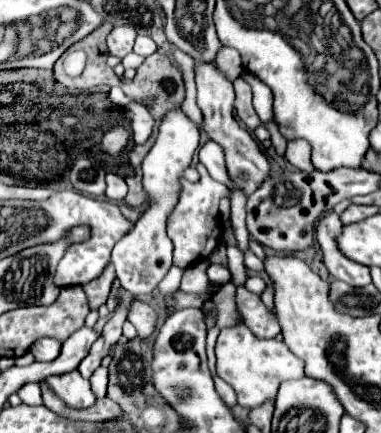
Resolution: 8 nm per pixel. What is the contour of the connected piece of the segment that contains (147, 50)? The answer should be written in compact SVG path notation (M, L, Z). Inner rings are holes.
M137 36L135 40L135 52L141 56L151 56L157 50L155 42L149 36Z

